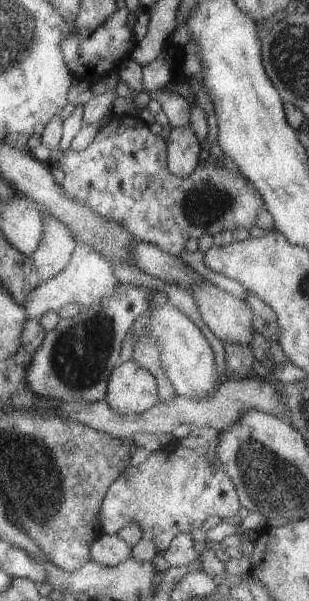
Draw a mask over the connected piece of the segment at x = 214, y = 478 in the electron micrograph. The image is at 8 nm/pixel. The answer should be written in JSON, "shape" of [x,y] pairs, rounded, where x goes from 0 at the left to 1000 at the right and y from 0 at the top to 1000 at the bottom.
{"shape":[[[570,735],[485,752],[440,777],[414,772],[343,814],[317,862],[327,885],[346,890],[375,890],[424,870],[450,875],[456,895],[492,902],[518,923],[573,889],[647,880],[673,859],[735,865],[767,857],[777,844],[761,809],[696,755],[680,772],[660,742],[602,745]]]}

